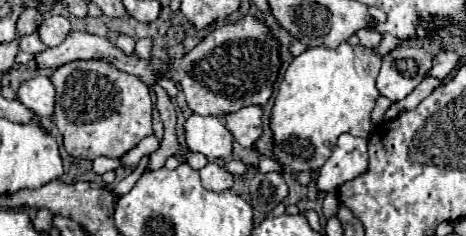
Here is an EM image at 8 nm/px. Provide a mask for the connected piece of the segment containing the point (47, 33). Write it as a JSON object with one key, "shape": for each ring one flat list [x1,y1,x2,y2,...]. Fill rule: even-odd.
{"shape":[[50,16,48,20,42,22,38,34,46,46,60,46,62,40,70,32,70,22,64,16]]}

